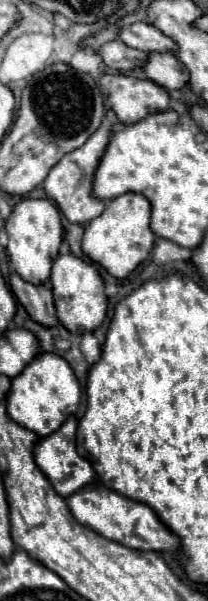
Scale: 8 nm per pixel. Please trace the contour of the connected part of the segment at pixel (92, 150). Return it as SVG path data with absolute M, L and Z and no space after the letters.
M107 113L107 119L101 123L101 127L87 139L87 143L71 153L67 153L51 171L49 175L45 177L45 183L43 183L43 189L47 193L47 197L51 201L57 203L57 207L63 211L63 215L71 221L71 223L79 223L79 225L85 225L89 223L91 219L99 217L103 213L103 207L105 203L97 197L93 197L91 193L91 179L93 179L93 171L109 143L109 137L111 137L111 131L113 131L113 125L119 123L115 119L115 113Z

